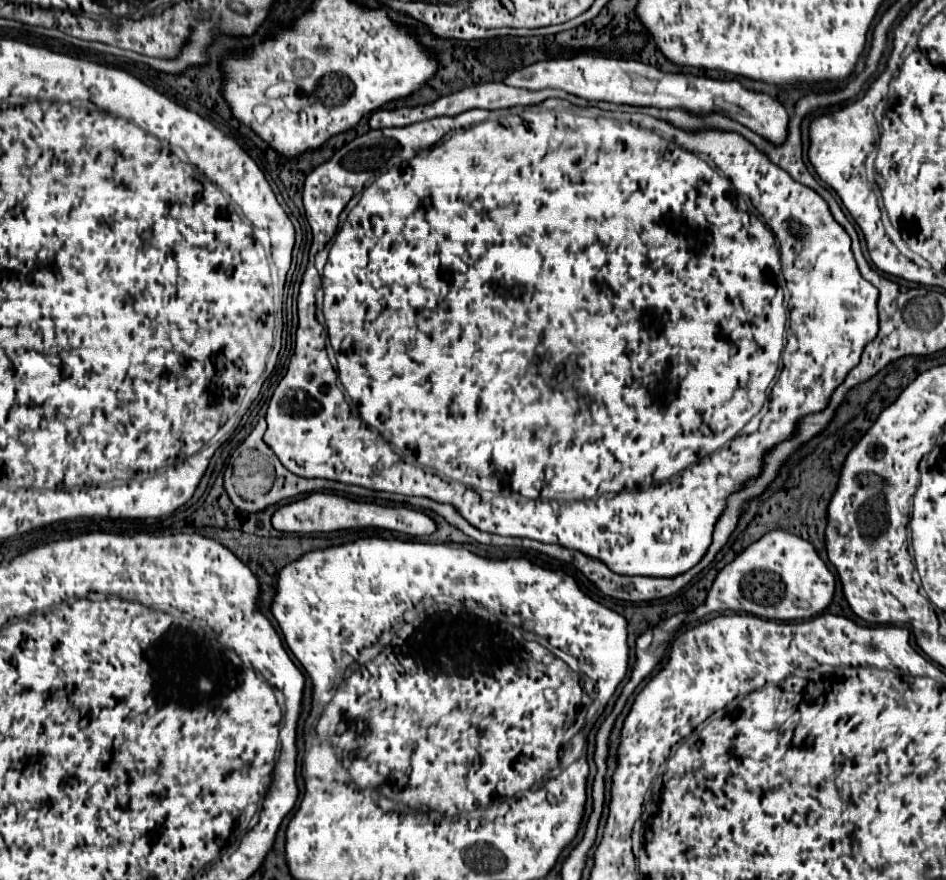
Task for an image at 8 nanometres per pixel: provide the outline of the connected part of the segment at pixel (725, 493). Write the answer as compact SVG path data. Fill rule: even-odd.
M547 99L547 101L543 101L543 103L539 103L539 105L535 105L535 107L511 107L511 109L499 109L499 111L487 111L487 109L471 109L471 111L465 111L465 113L461 113L461 115L457 115L457 117L435 117L435 119L429 119L429 121L421 121L421 123L415 123L415 125L407 125L407 127L397 127L397 129L377 129L377 131L367 131L367 133L363 133L363 135L361 135L361 137L355 137L355 139L353 139L353 141L351 141L351 143L347 143L347 145L343 145L343 147L341 147L341 149L339 149L339 151L337 151L337 153L335 153L335 155L333 155L333 157L331 157L331 159L329 159L329 161L325 161L325 163L321 163L321 165L319 165L319 167L315 167L315 169L313 169L313 171L311 171L311 173L309 173L309 175L307 175L307 179L305 179L305 185L303 185L303 205L305 205L305 215L307 215L307 221L309 221L309 225L310 225L310 227L311 227L311 229L312 229L312 232L313 232L313 245L311 245L311 248L310 248L310 250L309 250L309 262L308 262L308 265L307 265L307 268L306 268L306 271L305 271L305 273L304 273L304 275L303 275L303 278L302 278L302 282L301 282L301 291L299 291L299 297L297 297L297 307L299 307L299 327L297 327L297 331L296 331L296 339L295 339L295 349L293 349L293 355L291 355L291 361L289 361L289 369L287 369L287 375L285 375L285 377L283 377L283 379L281 379L281 383L279 383L279 385L277 385L277 389L275 389L275 393L273 393L273 397L271 397L271 403L269 403L269 409L267 409L267 415L265 415L265 419L267 419L267 431L265 431L265 437L263 437L263 441L265 441L265 443L267 443L267 445L269 445L269 447L271 447L271 449L273 449L273 453L275 453L275 455L277 455L277 457L279 457L279 461L281 461L281 463L283 463L283 467L285 467L285 469L287 469L287 471L291 471L291 473L293 473L293 475L299 475L299 477L305 477L305 479L331 479L331 481L339 481L339 483L347 483L347 485L359 485L359 487L365 487L365 489L373 489L373 491L389 491L389 493L399 493L399 495L413 495L413 497L427 497L427 499L433 499L433 501L437 501L437 503L447 503L447 505L453 505L453 507L455 507L455 509L457 509L457 511L459 511L459 515L461 515L461 517L463 517L463 519L465 519L465 521L467 521L467 523L471 523L471 525L473 525L473 527L475 527L475 529L479 529L479 531L485 531L485 533L495 533L495 535L503 535L503 537L527 537L527 539L535 539L535 541L541 541L541 543L557 543L557 545L561 545L561 547L565 547L565 549L573 549L573 551L581 551L581 553L583 553L583 555L587 555L587 557L593 557L593 559L599 559L599 561L601 561L601 563L605 563L605 565L607 565L607 567L609 567L609 569L611 569L611 571L613 571L613 573L617 573L617 575L643 575L643 577L677 577L677 575L681 575L681 573L685 573L685 571L689 571L689 569L691 569L691 567L695 567L695 565L697 565L697 563L699 563L699 561L701 561L701 559L703 559L703 555L705 555L705 553L707 553L707 549L709 549L709 545L711 545L711 535L713 535L713 529L715 529L715 523L717 523L717 521L719 521L719 517L721 517L721 513L723 513L723 511L725 511L725 507L727 507L727 497L729 497L729 495L731 495L731 493L735 493L735 491L741 491L741 489L743 489L743 487L745 487L745 483L747 483L747 481L751 481L751 479L755 479L755 477L759 477L759 475L761 475L761 471L763 471L763 459L765 459L765 455L767 455L767 453L769 453L769 451L771 451L771 449L773 449L773 447L777 447L777 445L779 445L779 443L783 443L783 441L789 441L789 439L791 439L791 437L795 437L795 429L797 429L797 423L799 423L799 421L801 421L801 419L803 419L803 417L805 417L805 415L809 415L809 413L819 413L819 411L823 411L823 409L825 409L825 407L827 407L827 405L829 405L829 401L831 401L831 395L833 395L833 391L835 391L835 389L837 389L837 387L839 387L839 385L841 385L841 383L843 383L843 381L845 381L845 377L847 377L847 373L849 373L849 371L851 371L851 369L853 369L853 367L855 367L855 365L859 365L859 359L861 359L861 353L863 353L863 349L865 349L865 345L867 345L867 343L871 343L871 341L873 341L873 339L875 339L875 335L877 335L877 331L879 331L879 319L877 319L877 295L879 295L879 293L877 293L877 289L875 289L875 287L873 287L873 285L871 285L871 283L869 283L869 281L865 281L865 279L863 279L863 277L861 277L861 275L859 275L859 269L857 269L857 263L855 263L855 259L853 259L853 253L851 253L851 237L849 237L849 235L847 235L847 231L845 231L845 229L843 229L843 227L841 227L841 225L839 225L839 223L837 223L837 221L835 221L835 219L833 219L833 215L831 215L831 211L829 211L829 207L827 207L827 203L825 203L825 201L823 201L823 197L819 197L819 195L817 195L817 193L815 193L815 191L813 191L813 189L809 189L809 187L805 187L805 185L801 185L801 183L797 183L797 181L795 181L795 179L791 179L791 175L787 175L787 173L785 173L785 171L783 171L783 169L781 169L781 167L777 167L777 165L775 165L775 163L771 163L771 161L769 161L769 157L767 157L767 155L765 155L765 153L763 153L763 151L759 151L759 149L755 149L755 145L753 145L753 143L749 143L749 141L747 141L747 139L743 139L743 137L741 137L741 135L737 135L737 133L731 133L731 131L719 131L719 129L705 129L705 131L699 131L699 133L683 133L683 129L679 129L679 127L673 127L673 125L671 125L671 123L667 123L667 121L661 121L661 119L657 119L657 121L655 121L655 123L651 123L651 125L655 125L655 127L643 127L643 125L637 125L637 123L627 123L627 121L623 121L623 119L615 119L615 117L613 117L613 115L627 115L627 117L641 117L641 119L653 119L653 117L649 117L649 115L641 115L641 113L637 113L637 115L629 115L629 113L623 113L623 111L613 111L613 113L611 113L611 111L601 111L601 109L593 109L593 107L577 107L577 105L573 105L573 103L569 103L569 101L565 101L565 99ZM709 161L711 161L711 163L713 163L713 165L717 165L717 167L719 167L719 169L721 169L721 171L723 171L723 173L725 173L725 175L727 175L727 177L729 177L729 179L727 179L727 177L721 177L721 175L719 175L719 171L717 171L717 169L713 169L713 167L711 167L711 165L709 165ZM735 189L737 189L737 191L739 191L739 193L745 193L745 195L747 195L747 197L749 197L749 199L751 199L751 203L753 203L753 207L755 207L755 209L757 209L757 211L759 211L759 213L761 213L761 215L763 215L763 219L765 219L765 223L767 223L767 225L769 225L769 227L767 227L767 225L765 225L765 223L763 223L763 221L761 221L761 219L759 219L759 217L757 217L757 215L755 215L755 213L751 213L751 211L749 211L749 209L747 209L747 211L741 211L741 209L739 209L739 207L737 207L737 197L739 197L739 193L735 193ZM323 191L329 191L329 193L331 193L331 197L323 197ZM355 193L361 193L361 199L359 199L359 203L357 203L357 205L355 205L355 207L353 207L353 209L351 209L351 211L349 211L349 215L347 215L347 219L345 219L345 223L343 223L343 227L341 227L341 229L339 229L339 233L337 233L337 235L335 235L335 231L337 231L337 219L339 219L339 213L341 213L341 211L343 211L343 209L345 209L345 205L347 205L347 203L349 203L349 199L351 199L351 197L353 197L353 195L355 195ZM333 235L335 235L335 241L333 241L333 245L331 245L331 251L329 251L329 261L327 261L327 265L325 265L325 271L323 271L323 293L325 293L325 297L323 297L323 315L325 315L325 327L327 327L327 333L329 333L329 339L331 339L331 347L333 347L333 351L335 351L335 359L337 359L337 373L339 373L339 381L341 381L341 385L343 385L343 387L345 387L345 393L347 393L347 397L349 397L349 403L347 403L347 401L345 401L345 395L343 395L343 389L339 389L339 381L337 381L337 373L335 373L335 371L333 371L333 369L331 369L331 363L329 363L329 359L327 359L327 351L325 351L325 337L323 337L323 331L321 331L321 325L319 325L319 321L317 321L317 319L315 319L315 291L317 291L317 289L319 289L319 272L318 272L318 271L317 271L317 269L316 269L316 267L315 267L315 256L316 256L316 254L317 254L317 249L323 249L323 247L325 247L325 245L327 245L327 243L329 243L329 241L331 241L331 239L333 239ZM781 265L783 265L783 275L785 275L785 281L787 281L787 287L789 287L789 293L791 293L791 297L789 297L789 319L791 319L791 321L789 321L789 329L787 329L787 345L785 345L785 351L783 351L783 333L785 333L785 317L787 317L787 311L785 311L785 307L783 307L783 285L781 285ZM781 351L783 351L783 371L781 371L781 375L779 375L779 379L777 379L777 381L775 381L775 385L773 385L773 388L772 388L772 389L771 389L771 403L769 403L769 413L767 413L767 415L765 415L765 421L761 421L761 425L760 425L760 427L759 427L759 428L758 428L758 429L757 429L757 431L755 431L755 432L754 432L754 433L751 433L751 435L737 435L737 433L739 433L739 431L741 431L741 429L743 429L743 427L745 427L745 423L747 423L747 421L749 421L749 419L751 419L751 417L753 417L753 415L757 415L757 411L759 411L759 409L761 409L761 407L763 407L763 403L765 403L765 395L767 395L767 387L769 387L769 383L771 383L771 381L773 381L773 377L775 377L775 373L777 373L777 363L779 363L779 357L781 357Z

